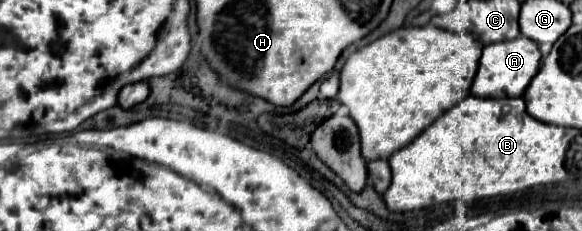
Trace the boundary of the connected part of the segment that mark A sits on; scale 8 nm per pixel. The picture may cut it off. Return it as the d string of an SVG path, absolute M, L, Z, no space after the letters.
M517 37L511 41L485 45L471 93L479 97L495 97L495 99L503 95L523 95L531 79L537 75L539 63L541 63L541 51L539 45L533 43L531 39Z

